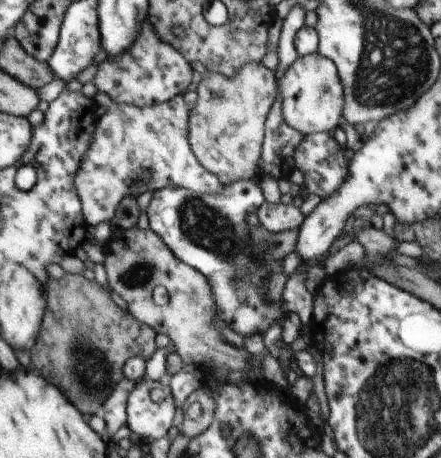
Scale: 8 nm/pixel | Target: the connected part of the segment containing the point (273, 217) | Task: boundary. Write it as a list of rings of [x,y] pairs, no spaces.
[[[266,200],[256,213],[261,226],[272,232],[299,228],[306,218],[300,211],[300,207],[281,202],[269,203]]]

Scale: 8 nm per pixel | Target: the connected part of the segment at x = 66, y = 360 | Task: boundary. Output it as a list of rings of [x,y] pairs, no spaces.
[[[66,273],[64,278],[47,282],[47,308],[43,316],[41,329],[34,346],[31,346],[31,367],[42,376],[48,376],[52,384],[60,384],[68,398],[84,414],[100,414],[114,384],[125,378],[123,367],[132,357],[143,358],[146,362],[152,358],[158,347],[158,334],[155,329],[139,321],[130,312],[125,312],[110,298],[106,289],[89,281],[82,275]]]

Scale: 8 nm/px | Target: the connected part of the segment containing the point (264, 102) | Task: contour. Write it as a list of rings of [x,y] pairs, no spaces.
[[[262,63],[245,64],[233,77],[225,77],[220,73],[208,72],[201,76],[194,87],[198,98],[192,107],[190,118],[190,143],[200,164],[216,175],[223,185],[250,180],[258,174],[262,143],[265,137],[265,122],[277,99],[279,86],[275,71],[264,67]]]

